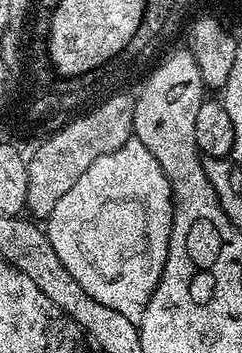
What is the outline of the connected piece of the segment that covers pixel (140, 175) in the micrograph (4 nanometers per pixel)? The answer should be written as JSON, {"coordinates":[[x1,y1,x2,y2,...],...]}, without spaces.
{"coordinates":[[132,137,120,145,120,149,104,153,104,157,96,157,96,161,92,161,92,165,80,173,76,185,72,185,72,189,60,197,56,209,52,209,49,219,45,220,44,230,64,269,76,277,76,281,89,295,96,297,100,305,116,309,116,313,128,317,128,321,141,324,149,301,146,295,154,295,150,287,157,289,166,270,170,230,176,222,174,203,176,199,172,194,171,176,164,173,156,157,148,153,145,145]]}

